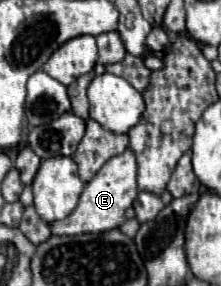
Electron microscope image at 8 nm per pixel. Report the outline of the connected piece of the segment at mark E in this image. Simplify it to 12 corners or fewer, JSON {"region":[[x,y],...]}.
{"region":[[110,157],[52,235],[120,227],[138,195],[136,157]]}

